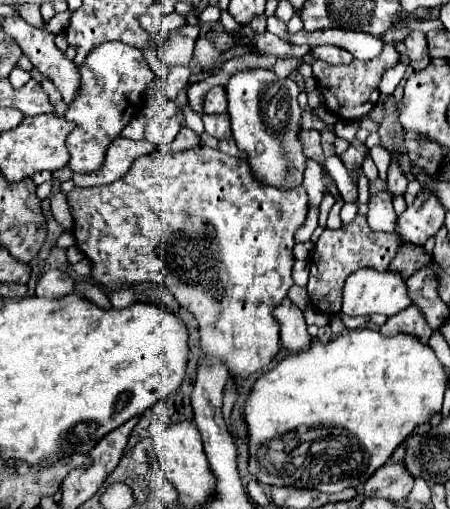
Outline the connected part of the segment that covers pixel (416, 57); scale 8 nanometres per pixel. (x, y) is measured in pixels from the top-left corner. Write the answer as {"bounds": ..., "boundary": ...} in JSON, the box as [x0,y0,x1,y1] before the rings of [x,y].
{"bounds":[404,31,428,61],"boundary":[[[412,31],[406,39],[404,45],[408,49],[408,57],[412,61],[420,61],[426,53],[428,53],[428,45],[426,45],[426,35],[422,31]]]}

